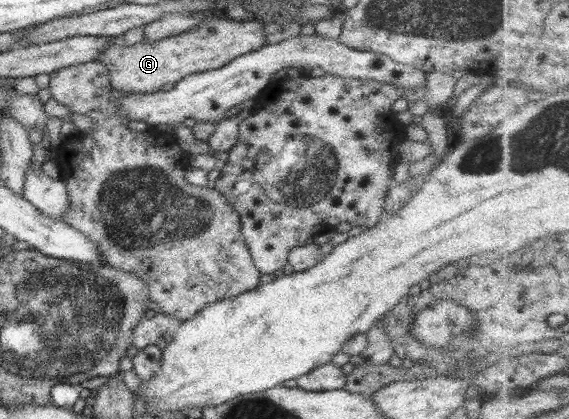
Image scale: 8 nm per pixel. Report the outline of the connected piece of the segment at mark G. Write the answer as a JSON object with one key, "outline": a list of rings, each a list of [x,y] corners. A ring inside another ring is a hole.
{"outline":[[[215,18],[207,20],[207,23],[199,23],[180,35],[151,44],[143,39],[140,43],[125,47],[122,37],[117,37],[110,39],[111,45],[97,56],[97,61],[106,67],[113,90],[127,95],[156,93],[164,84],[176,83],[193,73],[219,69],[235,57],[261,49],[266,45],[263,27],[259,21],[245,19],[237,23]]]}

